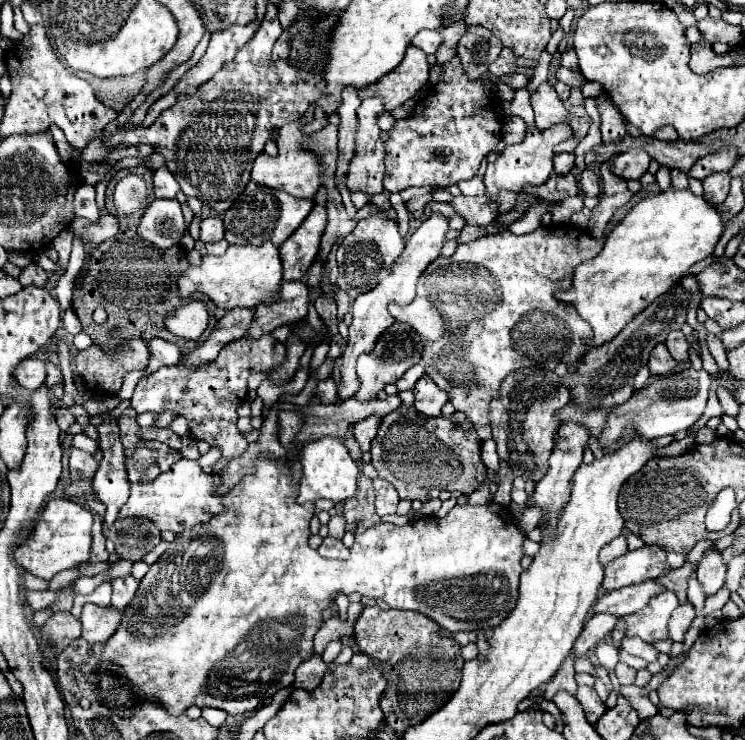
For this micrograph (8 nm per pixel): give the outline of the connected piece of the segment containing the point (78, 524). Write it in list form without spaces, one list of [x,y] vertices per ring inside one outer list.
[[[54,498],[46,504],[28,540],[16,548],[14,560],[30,574],[40,576],[44,580],[52,580],[58,572],[88,562],[90,546],[92,546],[92,512],[72,500]]]

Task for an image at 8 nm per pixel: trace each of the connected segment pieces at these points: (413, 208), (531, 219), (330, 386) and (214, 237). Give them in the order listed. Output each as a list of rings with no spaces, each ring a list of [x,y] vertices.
[[[432,194],[414,196],[412,200],[408,200],[408,202],[406,202],[406,208],[408,208],[408,212],[410,212],[412,216],[420,218],[420,216],[422,216],[422,212],[424,212],[424,206],[426,206],[428,202],[432,202]]]
[[[534,202],[520,220],[516,220],[514,224],[508,226],[508,230],[514,234],[528,234],[534,228],[541,226],[542,214],[544,214],[544,202]]]
[[[332,378],[324,380],[324,382],[318,382],[318,388],[316,388],[316,394],[320,398],[322,404],[330,404],[330,402],[336,402],[336,384],[332,382]]]
[[[218,216],[204,218],[202,220],[202,226],[200,226],[200,240],[202,242],[218,242],[222,238],[224,238],[222,218],[218,218]]]

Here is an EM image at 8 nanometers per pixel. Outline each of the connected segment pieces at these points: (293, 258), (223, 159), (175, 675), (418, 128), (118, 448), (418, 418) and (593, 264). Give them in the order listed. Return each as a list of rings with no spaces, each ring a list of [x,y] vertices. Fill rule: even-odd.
[[[320,188],[314,196],[314,208],[302,226],[280,246],[284,262],[284,280],[302,280],[316,260],[320,238],[326,228],[326,196],[328,190]]]
[[[268,2],[266,6],[266,16],[256,30],[254,38],[238,50],[234,60],[226,62],[222,70],[212,78],[206,80],[204,84],[198,86],[198,90],[192,96],[178,96],[176,104],[168,110],[164,110],[156,122],[148,128],[136,128],[134,132],[116,132],[112,140],[104,140],[104,144],[154,144],[156,152],[164,156],[166,168],[176,176],[182,192],[186,196],[196,196],[202,204],[204,210],[210,210],[212,214],[222,214],[226,212],[234,200],[242,194],[246,184],[250,182],[250,172],[256,156],[264,150],[264,144],[272,140],[272,136],[282,128],[286,122],[296,122],[304,116],[308,110],[310,102],[316,102],[322,98],[326,86],[320,76],[310,76],[304,72],[298,72],[296,68],[290,68],[286,60],[272,60],[272,46],[280,38],[282,28],[278,22],[278,10],[274,2]]]
[[[260,456],[256,460],[256,470],[246,474],[226,494],[226,512],[220,512],[218,516],[214,516],[214,520],[200,524],[198,528],[180,532],[176,536],[176,540],[170,544],[170,548],[160,556],[160,560],[156,564],[152,564],[148,574],[140,580],[138,596],[134,596],[134,600],[130,602],[130,608],[126,608],[122,612],[122,622],[120,622],[118,630],[106,642],[106,648],[104,648],[102,658],[100,658],[100,666],[108,664],[112,668],[112,672],[120,672],[124,678],[130,680],[130,684],[134,684],[134,688],[138,688],[138,692],[142,692],[142,696],[154,696],[154,698],[162,700],[162,704],[166,704],[166,710],[170,714],[178,714],[178,712],[190,708],[192,704],[196,704],[200,708],[204,708],[204,706],[222,708],[224,712],[236,716],[236,714],[244,714],[244,712],[252,712],[252,710],[260,708],[262,702],[266,698],[272,698],[280,688],[292,686],[294,670],[298,668],[298,664],[312,658],[312,654],[314,654],[312,638],[322,624],[322,610],[328,608],[340,592],[344,592],[344,594],[360,592],[362,596],[384,600],[394,610],[422,612],[430,620],[434,620],[440,628],[444,628],[448,632],[458,632],[458,630],[478,632],[478,630],[486,630],[486,628],[496,628],[514,610],[514,604],[518,600],[518,576],[522,572],[520,560],[524,556],[522,542],[526,536],[522,534],[522,530],[516,524],[516,518],[512,516],[512,512],[506,506],[502,506],[498,502],[488,502],[482,506],[470,506],[470,504],[458,506],[456,504],[444,518],[424,516],[424,518],[412,520],[404,526],[380,522],[380,524],[376,524],[376,526],[372,526],[366,532],[356,536],[356,540],[350,548],[348,560],[332,560],[332,558],[322,558],[318,554],[318,550],[310,548],[308,524],[310,524],[310,518],[314,516],[314,502],[296,504],[294,484],[298,484],[298,470],[292,470],[284,460],[266,460],[264,456]],[[250,532],[254,532],[254,556],[250,556]]]
[[[458,56],[452,58],[442,66],[442,76],[438,84],[430,88],[422,102],[418,102],[414,114],[404,120],[398,120],[392,126],[390,140],[386,142],[384,188],[394,194],[410,186],[452,186],[460,180],[470,180],[472,176],[476,176],[484,156],[492,152],[492,148],[502,140],[502,120],[498,112],[498,106],[494,112],[492,98],[484,90],[482,80],[470,80],[462,70]]]
[[[116,422],[100,424],[98,434],[100,434],[98,444],[104,452],[104,458],[96,470],[92,488],[94,496],[106,504],[104,526],[110,528],[118,518],[120,508],[126,504],[126,498],[130,494],[130,482],[126,476],[124,452],[122,452],[122,442],[118,440]]]
[[[400,406],[388,416],[384,416],[378,436],[372,440],[372,466],[376,468],[378,476],[390,482],[402,500],[420,500],[428,502],[434,494],[436,496],[446,490],[462,490],[464,496],[478,490],[486,482],[486,466],[480,458],[480,440],[474,432],[474,426],[464,420],[454,424],[450,418],[438,416],[428,418],[416,412],[414,406]],[[428,460],[428,462],[420,462]]]
[[[670,186],[664,192],[642,198],[624,216],[624,220],[606,238],[606,244],[604,244],[602,252],[596,258],[592,258],[588,262],[582,262],[574,270],[574,288],[570,292],[562,292],[560,300],[570,302],[570,304],[576,306],[582,320],[586,320],[594,330],[592,346],[602,346],[602,344],[610,342],[614,336],[618,336],[622,332],[622,328],[638,312],[642,312],[658,296],[668,292],[670,284],[678,282],[696,262],[710,256],[716,242],[720,240],[722,232],[724,232],[724,224],[722,224],[722,220],[716,218],[714,206],[706,206],[704,196],[692,194],[690,188],[678,190],[678,188]]]

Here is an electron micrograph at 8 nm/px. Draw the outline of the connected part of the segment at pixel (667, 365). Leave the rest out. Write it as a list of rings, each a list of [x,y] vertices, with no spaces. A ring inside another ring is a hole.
[[[658,344],[654,348],[654,352],[650,354],[650,360],[648,360],[648,368],[654,376],[666,376],[668,372],[674,370],[678,362],[668,354],[668,348],[664,344]]]

